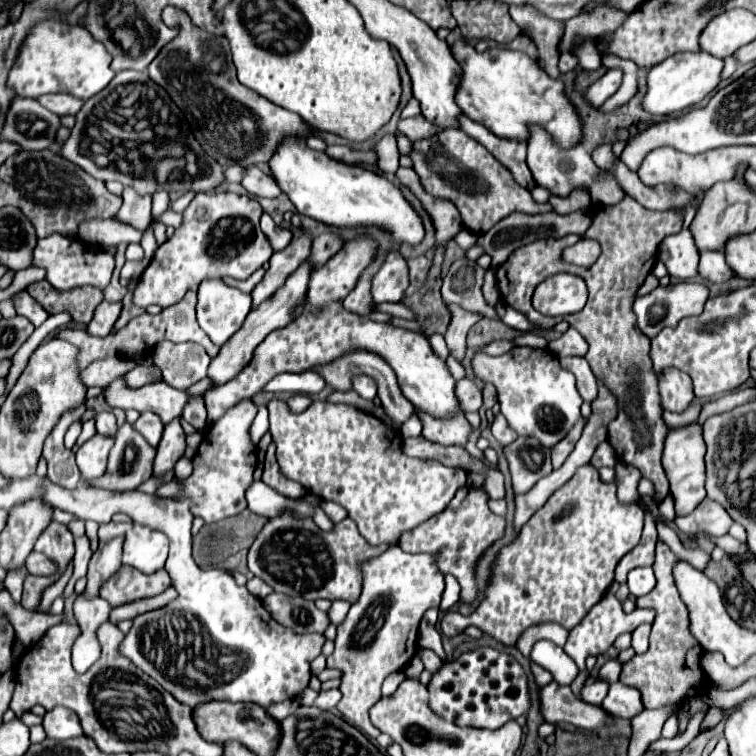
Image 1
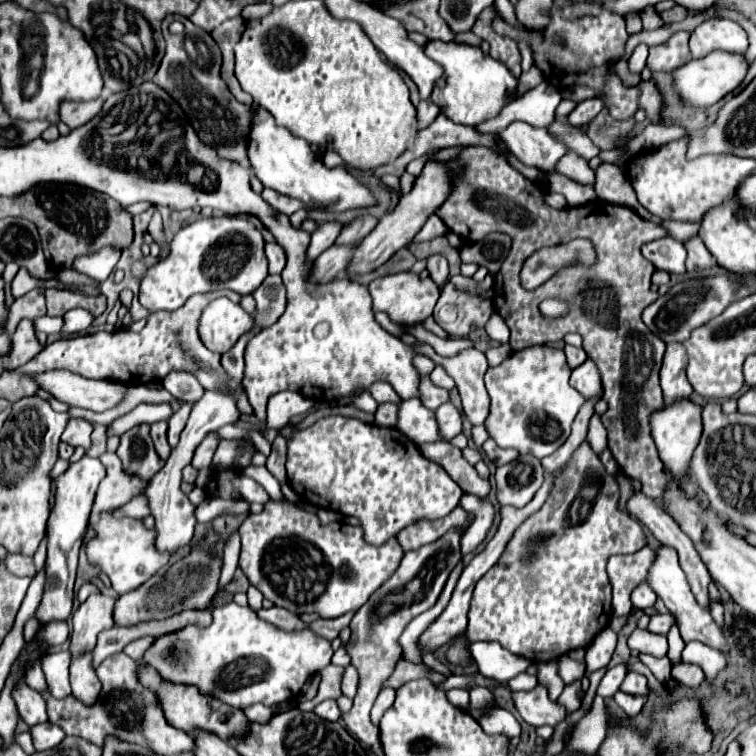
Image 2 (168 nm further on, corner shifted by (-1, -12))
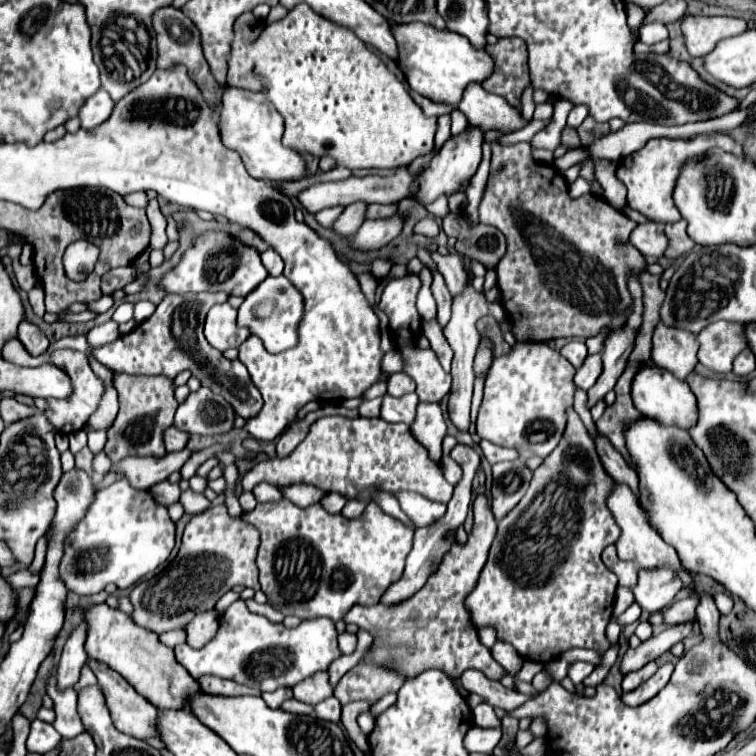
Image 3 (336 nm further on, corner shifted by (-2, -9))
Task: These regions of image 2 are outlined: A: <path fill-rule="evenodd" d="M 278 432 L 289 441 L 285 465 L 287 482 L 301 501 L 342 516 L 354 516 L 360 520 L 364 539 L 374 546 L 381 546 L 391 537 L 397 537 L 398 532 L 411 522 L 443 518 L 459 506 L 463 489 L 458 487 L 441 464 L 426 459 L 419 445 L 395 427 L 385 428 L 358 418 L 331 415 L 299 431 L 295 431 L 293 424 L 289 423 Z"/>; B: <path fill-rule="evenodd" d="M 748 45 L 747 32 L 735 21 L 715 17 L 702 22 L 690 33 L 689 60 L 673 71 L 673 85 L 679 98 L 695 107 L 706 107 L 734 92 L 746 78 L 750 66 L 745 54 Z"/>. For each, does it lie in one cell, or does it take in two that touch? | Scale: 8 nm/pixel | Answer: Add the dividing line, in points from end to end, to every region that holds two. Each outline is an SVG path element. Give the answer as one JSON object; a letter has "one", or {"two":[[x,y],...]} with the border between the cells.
{"A":"one","B":{"two":[[744,53],[714,48],[702,57],[690,58]]}}

